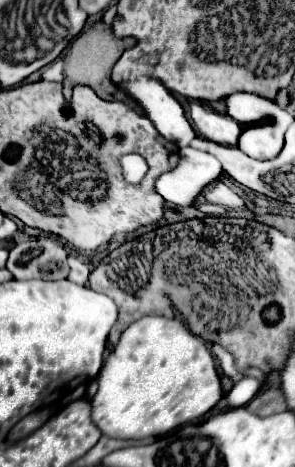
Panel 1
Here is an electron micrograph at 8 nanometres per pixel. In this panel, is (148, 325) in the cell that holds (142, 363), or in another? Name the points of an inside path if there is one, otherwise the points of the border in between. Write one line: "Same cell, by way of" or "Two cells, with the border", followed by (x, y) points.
Same cell, by way of (152, 344)

